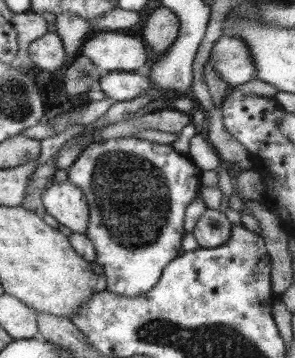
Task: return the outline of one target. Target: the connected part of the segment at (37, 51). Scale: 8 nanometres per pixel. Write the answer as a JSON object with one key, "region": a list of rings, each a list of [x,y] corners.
{"region":[[[47,32],[29,44],[29,57],[35,66],[50,73],[58,74],[66,66],[66,51],[60,37],[54,32]]]}

